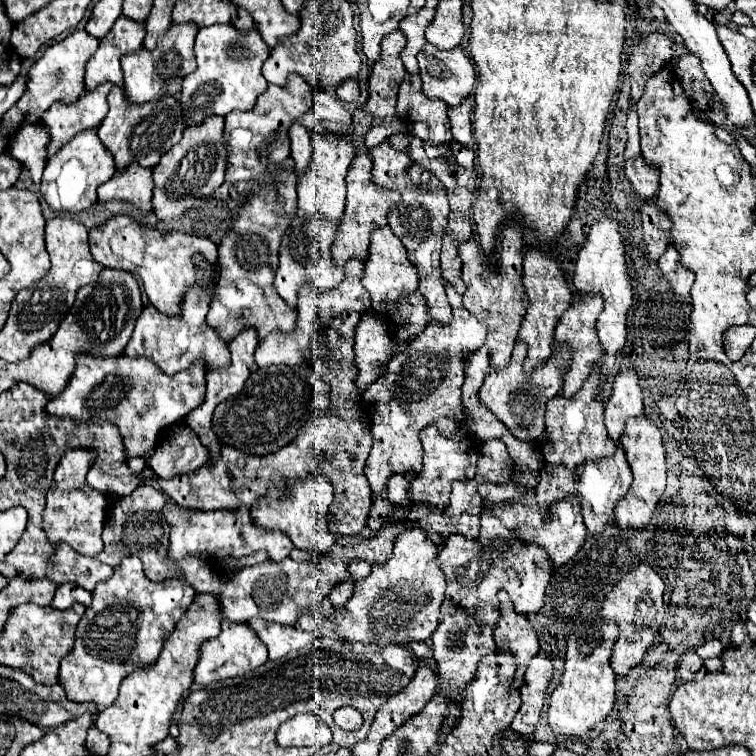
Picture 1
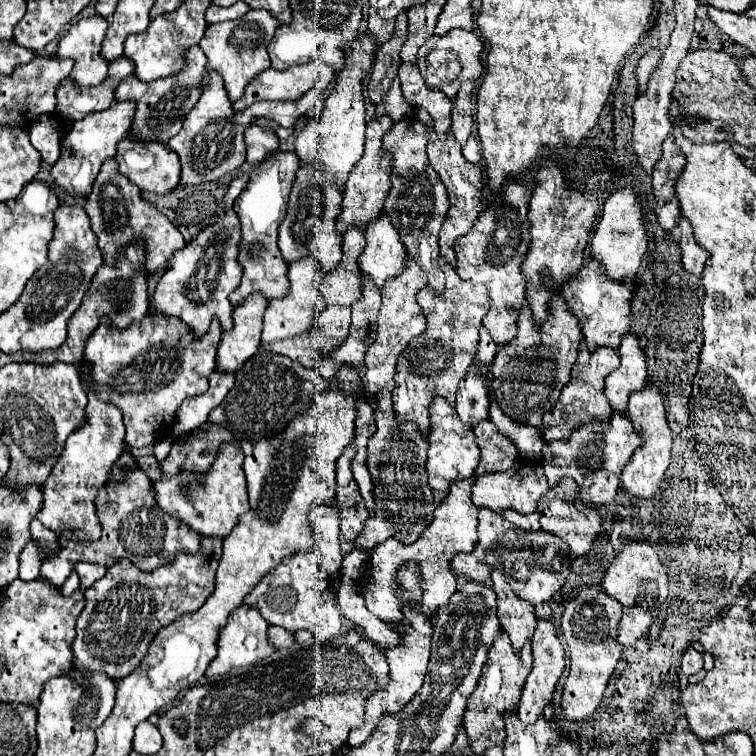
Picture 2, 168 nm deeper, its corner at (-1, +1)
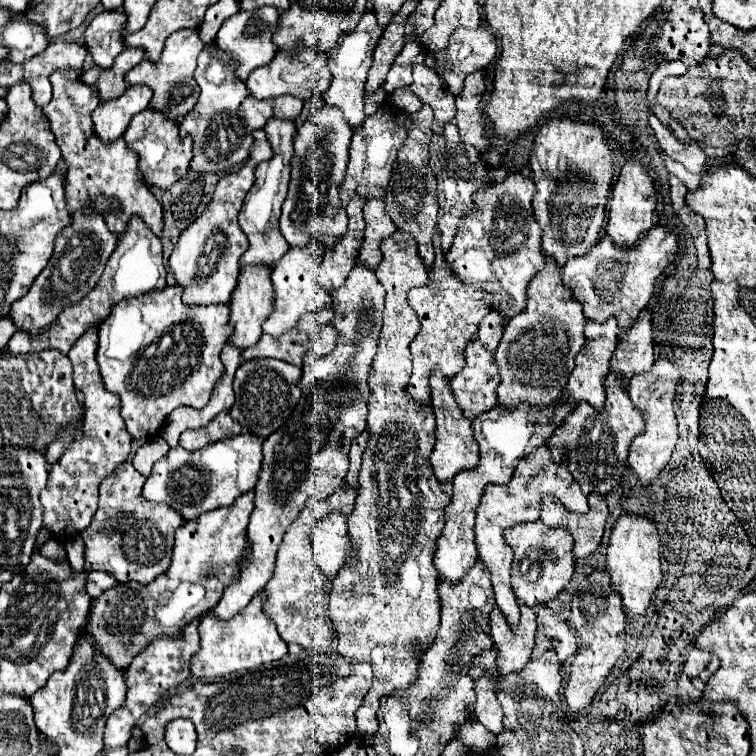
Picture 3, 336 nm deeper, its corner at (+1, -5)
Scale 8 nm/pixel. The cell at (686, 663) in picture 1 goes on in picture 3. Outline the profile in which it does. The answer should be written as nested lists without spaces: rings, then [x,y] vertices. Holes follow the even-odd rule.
[[[692,648],[688,658],[686,658],[686,664],[684,664],[684,674],[690,676],[690,678],[696,678],[702,670],[706,670],[708,662],[710,662],[710,654],[708,652]]]

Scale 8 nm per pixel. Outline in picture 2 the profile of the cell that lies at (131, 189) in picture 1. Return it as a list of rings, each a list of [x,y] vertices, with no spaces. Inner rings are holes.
[[[126,134],[118,142],[116,162],[118,162],[118,172],[122,176],[126,176],[132,184],[136,184],[140,190],[146,190],[146,192],[166,194],[178,184],[178,178],[180,178],[180,160],[172,150],[168,150],[160,142],[156,144],[156,142],[134,140],[130,134]]]

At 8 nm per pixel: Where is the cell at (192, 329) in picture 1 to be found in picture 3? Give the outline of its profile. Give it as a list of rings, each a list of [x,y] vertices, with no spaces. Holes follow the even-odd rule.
[[[256,130],[254,144],[250,150],[248,160],[242,164],[240,170],[228,172],[218,180],[218,186],[212,194],[210,204],[202,212],[200,218],[196,218],[194,224],[188,226],[180,234],[180,240],[170,256],[170,268],[174,272],[176,282],[184,288],[184,304],[198,306],[198,304],[228,304],[230,294],[238,284],[238,260],[248,250],[248,238],[244,238],[244,232],[238,224],[238,212],[242,208],[244,196],[254,184],[254,168],[272,158],[272,148],[266,138],[264,130]]]

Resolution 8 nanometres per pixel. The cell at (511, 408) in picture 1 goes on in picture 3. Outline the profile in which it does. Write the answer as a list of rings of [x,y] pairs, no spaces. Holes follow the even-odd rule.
[[[546,258],[544,270],[540,270],[528,284],[526,308],[506,324],[504,336],[494,352],[502,376],[498,402],[506,408],[514,408],[522,402],[532,406],[554,402],[568,382],[576,354],[584,346],[586,318],[580,302],[576,302],[572,292],[562,284],[560,270],[562,268],[556,266],[552,258]]]

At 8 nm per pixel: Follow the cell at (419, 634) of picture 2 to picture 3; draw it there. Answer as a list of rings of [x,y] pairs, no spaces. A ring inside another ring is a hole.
[[[396,230],[392,236],[380,242],[382,262],[376,268],[378,282],[386,288],[386,308],[384,308],[384,326],[378,340],[378,354],[370,372],[370,400],[368,400],[368,446],[362,454],[362,468],[358,476],[358,498],[356,506],[348,518],[348,528],[352,542],[358,546],[356,564],[340,570],[330,592],[330,620],[338,636],[336,652],[342,654],[348,662],[368,662],[374,670],[374,684],[368,690],[364,704],[356,712],[358,728],[356,738],[368,740],[376,734],[376,710],[378,700],[394,690],[408,688],[416,680],[416,670],[424,648],[436,638],[440,624],[440,600],[438,600],[438,574],[432,562],[436,550],[436,538],[440,538],[444,528],[444,506],[452,500],[444,490],[430,464],[430,454],[436,440],[436,422],[432,406],[420,406],[408,398],[408,380],[412,376],[412,356],[410,342],[420,330],[416,312],[408,306],[406,294],[410,288],[424,286],[428,280],[426,266],[418,254],[416,240],[410,234]]]

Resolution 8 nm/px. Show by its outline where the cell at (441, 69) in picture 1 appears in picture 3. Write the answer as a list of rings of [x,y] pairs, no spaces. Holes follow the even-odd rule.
[[[478,26],[476,30],[468,30],[468,28],[456,28],[452,32],[452,38],[450,38],[450,44],[448,48],[440,50],[440,52],[426,52],[426,60],[424,64],[432,70],[436,70],[436,74],[448,84],[448,90],[452,94],[460,94],[462,92],[462,86],[464,86],[464,78],[476,70],[482,70],[486,68],[494,56],[496,56],[496,38],[490,30],[486,30],[484,26]]]

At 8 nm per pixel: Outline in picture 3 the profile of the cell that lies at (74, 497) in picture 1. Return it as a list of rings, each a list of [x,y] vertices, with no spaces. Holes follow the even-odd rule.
[[[98,326],[86,330],[76,346],[68,352],[74,364],[74,386],[84,396],[84,432],[68,446],[62,458],[50,468],[48,484],[40,494],[44,506],[44,526],[60,542],[76,538],[92,520],[98,508],[98,486],[112,470],[122,464],[130,454],[132,436],[128,434],[124,420],[120,416],[120,398],[104,390],[100,368],[96,366],[96,346],[98,346]]]

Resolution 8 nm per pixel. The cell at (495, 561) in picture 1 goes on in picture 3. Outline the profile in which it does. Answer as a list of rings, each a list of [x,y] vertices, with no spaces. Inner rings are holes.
[[[536,520],[524,526],[514,526],[512,530],[506,530],[506,540],[514,550],[512,590],[516,598],[524,600],[528,606],[536,606],[538,602],[550,602],[552,598],[556,598],[574,574],[572,536],[566,530],[550,528],[550,526],[544,526],[542,520]]]

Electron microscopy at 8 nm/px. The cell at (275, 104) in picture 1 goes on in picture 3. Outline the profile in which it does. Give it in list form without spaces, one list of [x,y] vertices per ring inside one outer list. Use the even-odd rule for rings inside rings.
[[[300,42],[300,46],[296,46],[294,56],[290,56],[286,50],[278,50],[270,64],[252,70],[252,74],[246,80],[246,86],[250,94],[260,100],[282,94],[292,94],[302,100],[308,100],[315,91],[324,93],[329,88],[331,80],[332,74],[326,66],[326,54],[322,50],[316,50],[316,46],[304,46],[304,42]]]

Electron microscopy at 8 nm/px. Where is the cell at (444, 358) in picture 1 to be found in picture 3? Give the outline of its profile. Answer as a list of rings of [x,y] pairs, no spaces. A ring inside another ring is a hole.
[[[438,230],[434,238],[434,250],[436,250],[436,258],[432,268],[428,270],[428,282],[408,292],[408,304],[416,310],[422,328],[410,344],[412,358],[414,358],[414,372],[410,378],[410,386],[406,390],[420,404],[428,404],[430,400],[428,382],[432,370],[440,370],[446,378],[452,378],[464,368],[464,348],[476,336],[480,320],[490,312],[488,292],[460,282],[452,274],[452,270],[448,270],[448,262],[440,246]]]

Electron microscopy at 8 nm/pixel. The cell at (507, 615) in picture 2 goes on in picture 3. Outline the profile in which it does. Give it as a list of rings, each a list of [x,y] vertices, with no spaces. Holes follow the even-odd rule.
[[[548,444],[536,448],[532,454],[522,458],[518,464],[514,476],[508,484],[492,484],[486,486],[484,496],[480,500],[478,512],[476,512],[476,546],[478,546],[478,556],[484,562],[484,566],[492,574],[492,586],[494,586],[494,596],[496,604],[506,616],[508,624],[512,630],[518,628],[520,620],[520,608],[516,604],[516,596],[510,586],[510,566],[512,566],[512,548],[504,540],[504,530],[512,528],[522,522],[534,522],[540,518],[540,508],[542,508],[542,496],[556,496],[562,500],[562,504],[570,512],[585,514],[589,510],[588,499],[585,496],[576,480],[572,478],[568,470],[568,458],[564,456],[562,462],[554,462],[550,456]]]

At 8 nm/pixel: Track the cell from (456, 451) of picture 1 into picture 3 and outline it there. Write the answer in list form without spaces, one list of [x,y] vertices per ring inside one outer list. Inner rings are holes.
[[[434,370],[432,378],[430,378],[430,386],[432,386],[432,408],[434,408],[434,416],[436,416],[436,446],[430,456],[430,462],[432,462],[436,478],[440,482],[446,482],[446,480],[452,480],[456,472],[460,472],[464,468],[474,468],[478,464],[480,450],[478,450],[478,442],[474,438],[470,420],[464,418],[460,406],[456,404],[450,380],[446,380],[444,374],[436,374],[436,370]]]

